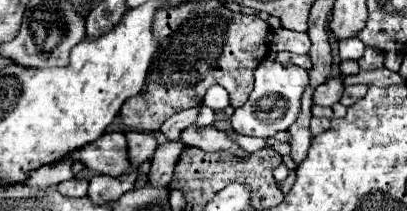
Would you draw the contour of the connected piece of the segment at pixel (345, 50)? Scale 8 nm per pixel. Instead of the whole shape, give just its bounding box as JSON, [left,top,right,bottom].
[338,37,364,61]

